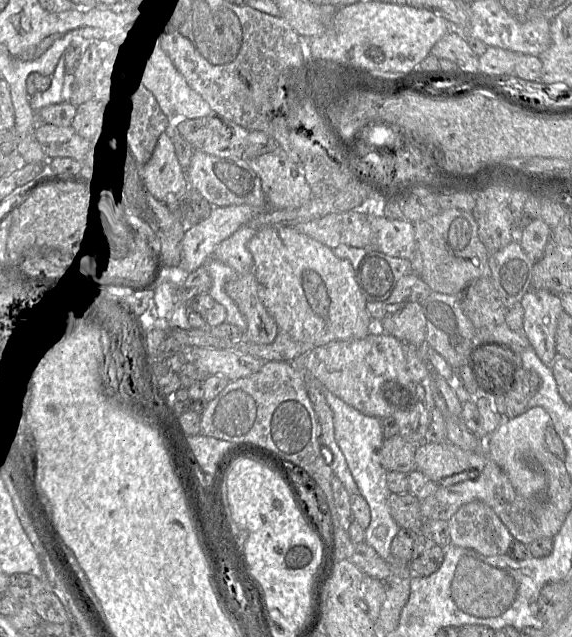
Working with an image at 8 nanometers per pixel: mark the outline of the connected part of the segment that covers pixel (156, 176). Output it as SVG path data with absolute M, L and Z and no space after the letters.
M165 131L160 134L151 157L144 163L144 180L150 193L159 201L189 188L186 170L180 165L173 141Z

